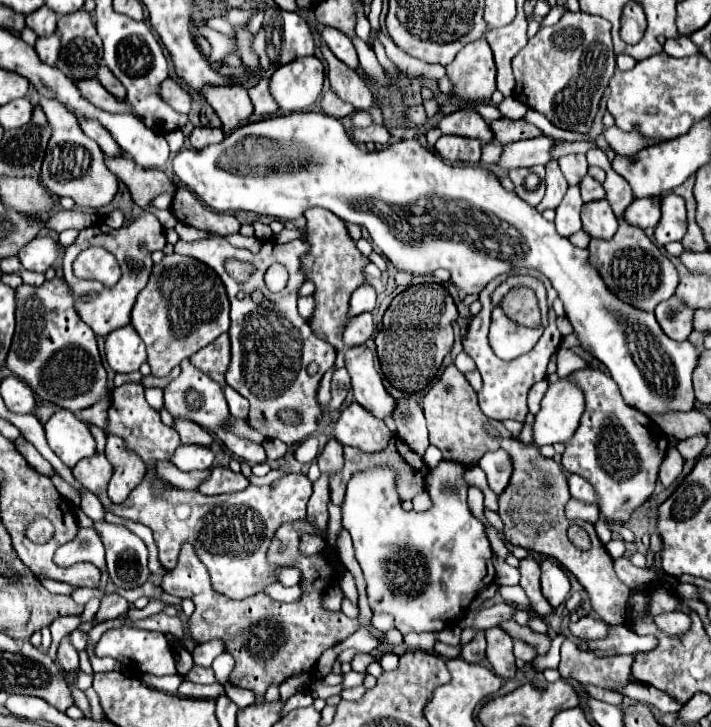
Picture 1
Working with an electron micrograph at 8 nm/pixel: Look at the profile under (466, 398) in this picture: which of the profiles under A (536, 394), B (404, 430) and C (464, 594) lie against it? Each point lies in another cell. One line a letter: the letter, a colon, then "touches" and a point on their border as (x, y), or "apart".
A: apart
B: touches (425, 422)
C: touches (455, 461)

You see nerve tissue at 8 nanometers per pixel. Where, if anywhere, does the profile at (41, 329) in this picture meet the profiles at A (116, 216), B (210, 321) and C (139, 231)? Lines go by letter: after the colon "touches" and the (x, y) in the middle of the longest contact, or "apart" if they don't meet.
A: apart
B: apart
C: touches (76, 308)

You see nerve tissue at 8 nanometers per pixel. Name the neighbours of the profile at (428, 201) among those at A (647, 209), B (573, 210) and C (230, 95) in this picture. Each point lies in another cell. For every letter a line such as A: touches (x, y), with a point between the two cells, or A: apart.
A: apart
B: touches (558, 231)
C: touches (235, 129)

